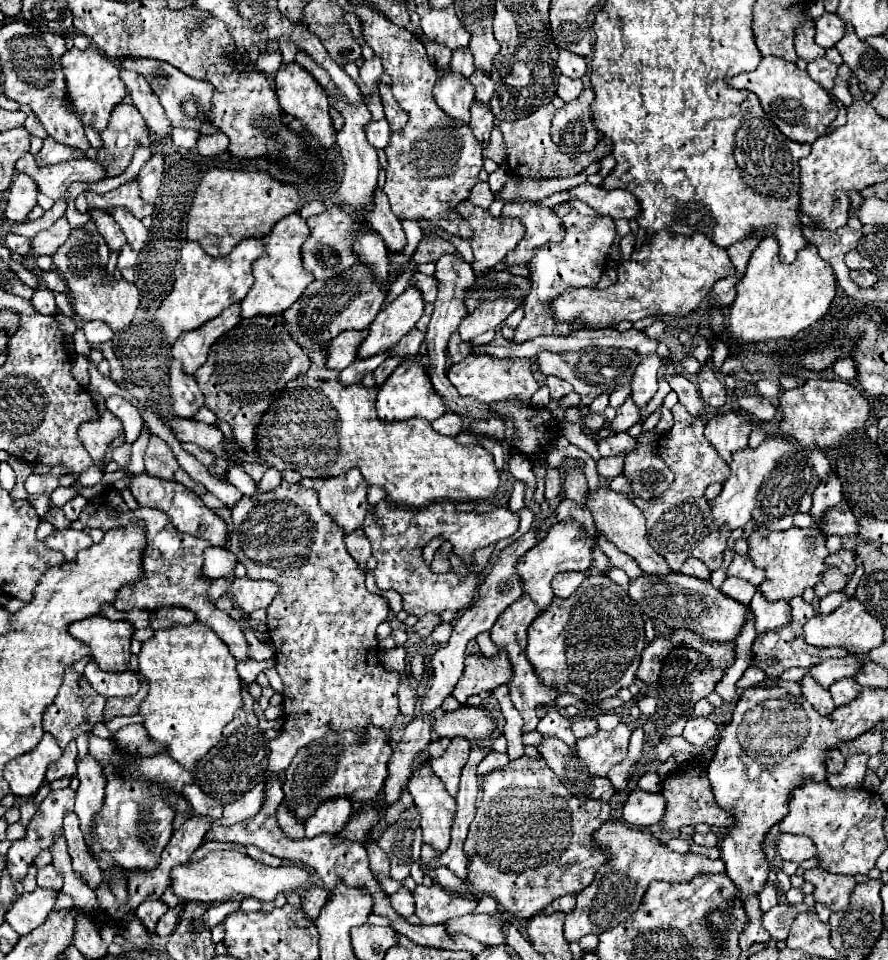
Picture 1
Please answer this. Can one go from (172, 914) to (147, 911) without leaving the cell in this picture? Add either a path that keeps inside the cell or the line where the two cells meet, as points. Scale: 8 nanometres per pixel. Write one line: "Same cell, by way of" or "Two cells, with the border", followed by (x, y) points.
Two cells, with the border (153, 933), (160, 917), (169, 908)

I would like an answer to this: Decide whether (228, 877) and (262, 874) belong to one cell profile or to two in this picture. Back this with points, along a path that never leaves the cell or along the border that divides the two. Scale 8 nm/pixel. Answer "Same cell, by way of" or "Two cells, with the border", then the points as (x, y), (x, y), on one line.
Same cell, by way of (229, 879)

